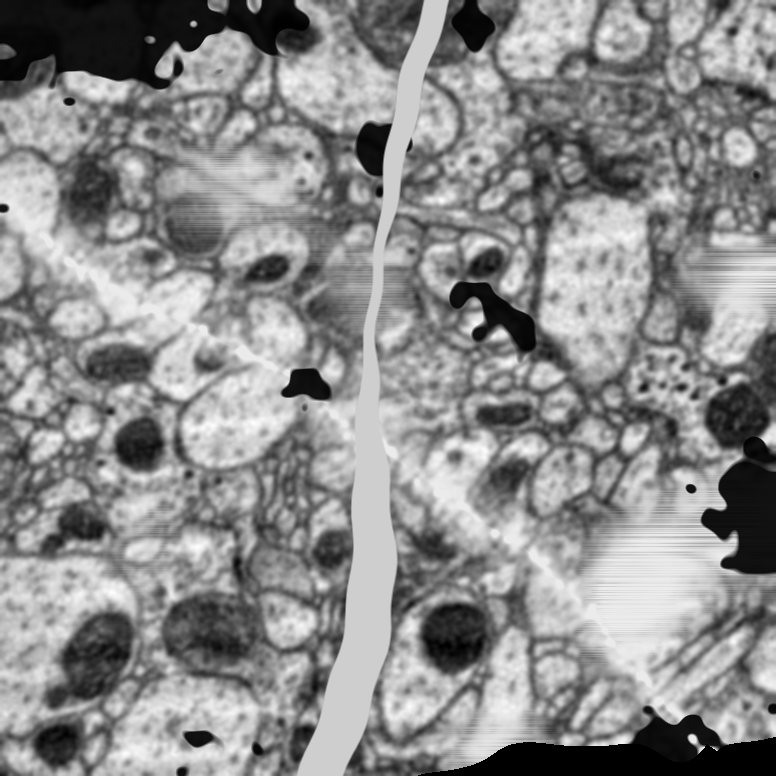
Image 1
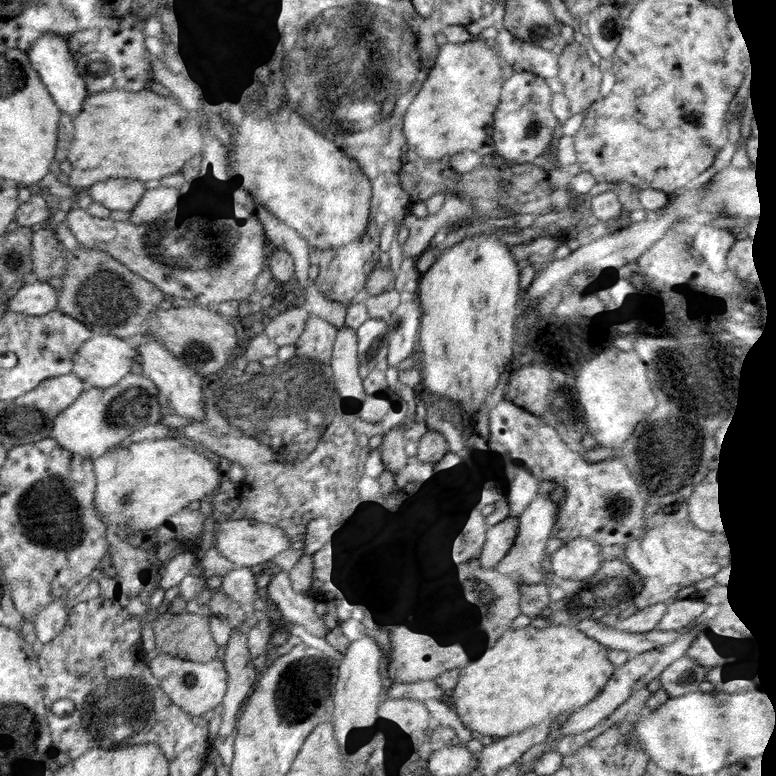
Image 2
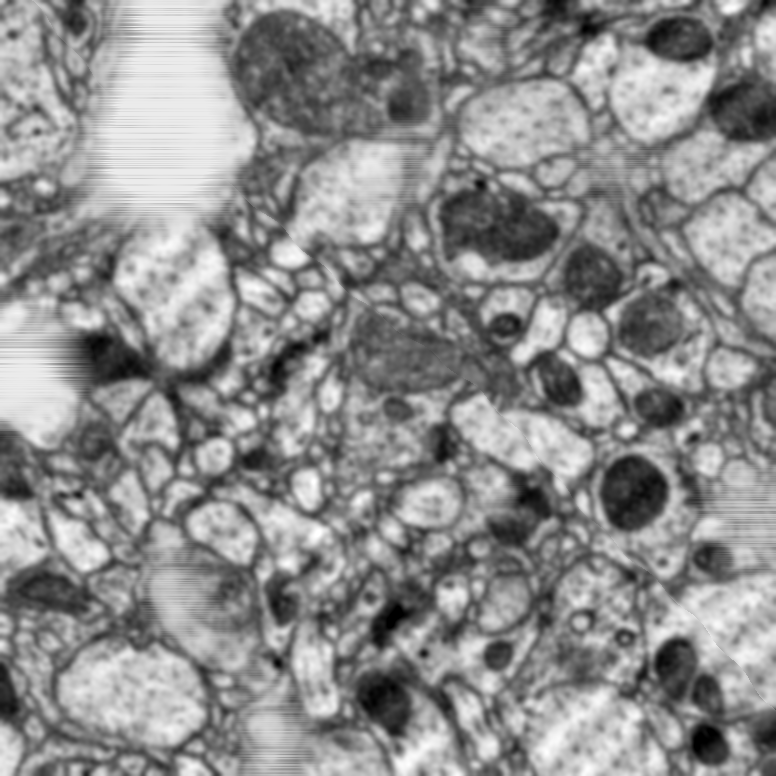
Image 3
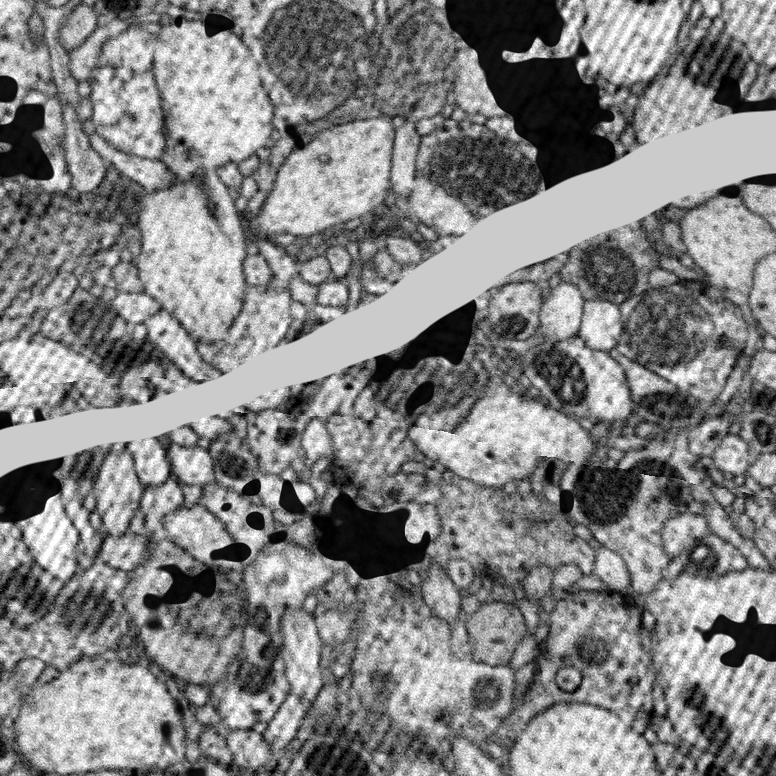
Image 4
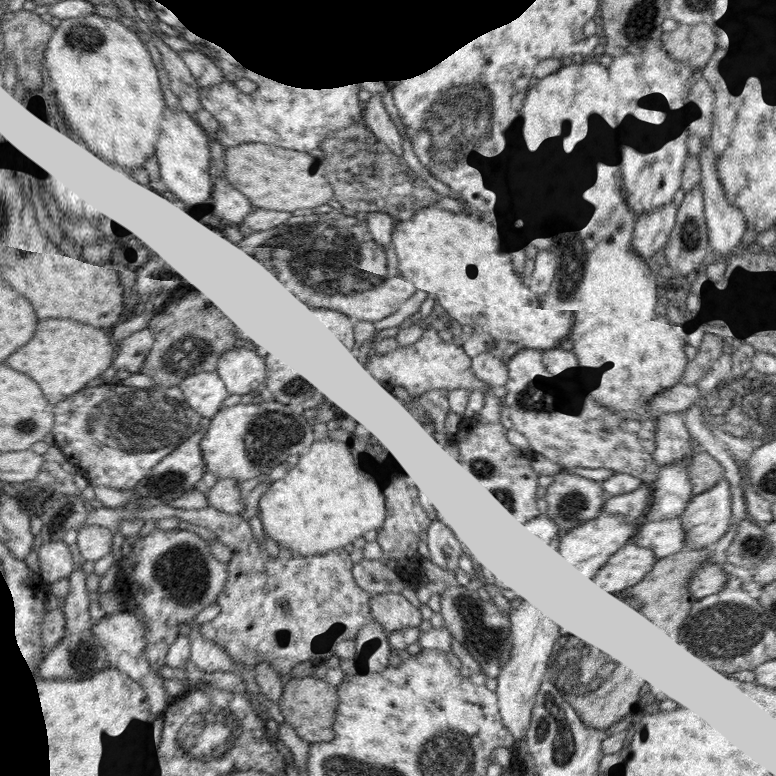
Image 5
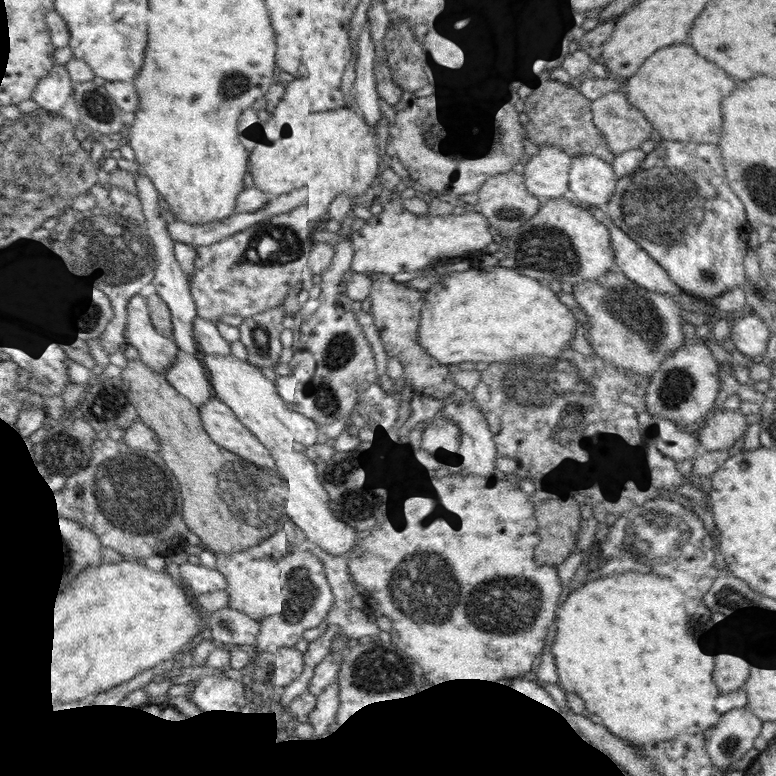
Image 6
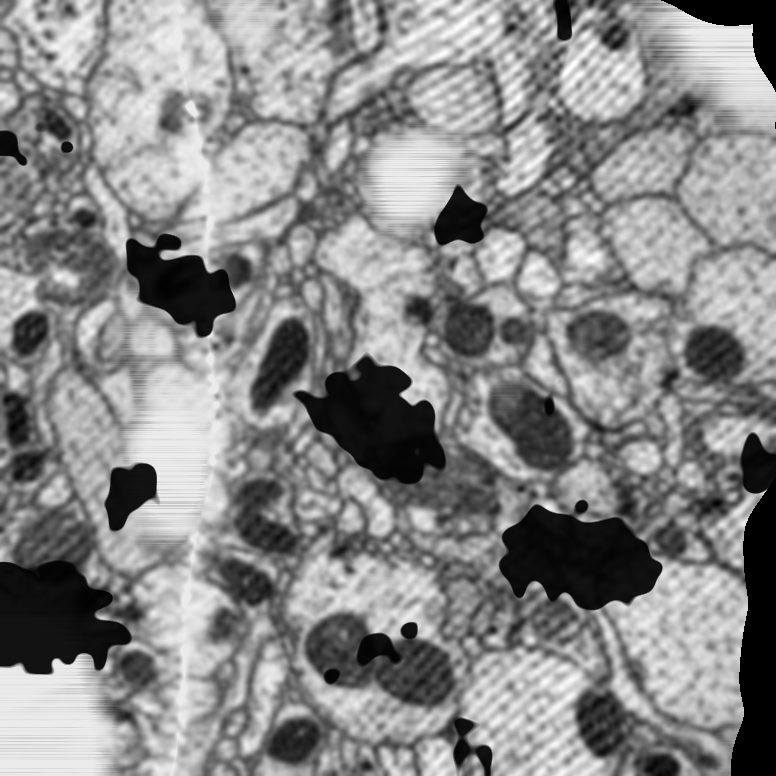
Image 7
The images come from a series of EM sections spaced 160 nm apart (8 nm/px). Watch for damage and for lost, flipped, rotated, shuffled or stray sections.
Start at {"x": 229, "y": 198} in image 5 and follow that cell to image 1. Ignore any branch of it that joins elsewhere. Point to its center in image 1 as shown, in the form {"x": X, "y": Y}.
{"x": 201, "y": 114}

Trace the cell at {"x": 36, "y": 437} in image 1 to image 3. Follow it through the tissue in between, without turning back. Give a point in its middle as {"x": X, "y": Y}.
{"x": 738, "y": 474}

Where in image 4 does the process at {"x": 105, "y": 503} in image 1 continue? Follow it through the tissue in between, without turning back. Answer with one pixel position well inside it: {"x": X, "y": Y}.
{"x": 617, "y": 490}

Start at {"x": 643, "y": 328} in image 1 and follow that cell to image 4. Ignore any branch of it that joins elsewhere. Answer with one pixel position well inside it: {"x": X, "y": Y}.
{"x": 98, "y": 384}

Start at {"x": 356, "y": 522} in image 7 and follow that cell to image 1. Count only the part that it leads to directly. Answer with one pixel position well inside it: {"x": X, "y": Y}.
{"x": 334, "y": 468}

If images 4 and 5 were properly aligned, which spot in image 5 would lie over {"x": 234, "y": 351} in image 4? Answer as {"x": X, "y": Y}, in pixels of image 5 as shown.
{"x": 582, "y": 446}

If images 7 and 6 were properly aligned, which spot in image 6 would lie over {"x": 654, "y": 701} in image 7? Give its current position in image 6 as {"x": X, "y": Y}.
{"x": 754, "y": 587}

